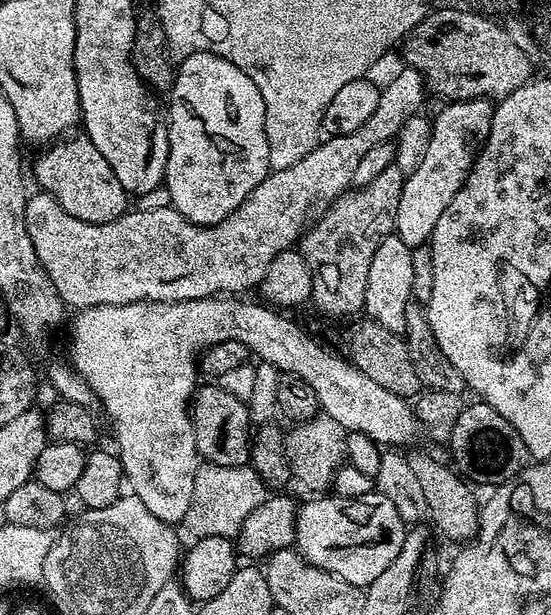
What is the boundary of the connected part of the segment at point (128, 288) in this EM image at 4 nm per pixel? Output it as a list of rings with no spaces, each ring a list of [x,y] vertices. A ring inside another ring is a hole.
[[[407,66],[401,67],[401,69],[401,72],[398,73],[388,85],[385,83],[383,87],[381,87],[377,109],[374,110],[374,114],[370,114],[369,120],[362,122],[362,126],[358,126],[358,130],[354,130],[350,134],[342,134],[341,136],[328,136],[323,142],[317,144],[313,152],[306,154],[306,158],[302,158],[302,162],[294,162],[294,166],[286,166],[286,170],[269,171],[268,177],[262,182],[258,182],[258,186],[254,186],[254,190],[246,198],[246,202],[242,202],[242,206],[238,206],[238,210],[234,210],[234,214],[222,218],[222,222],[218,222],[217,224],[195,224],[187,220],[184,215],[174,207],[144,211],[129,210],[125,212],[124,215],[114,218],[114,222],[102,222],[101,224],[82,222],[82,218],[74,218],[74,214],[66,214],[66,210],[62,210],[62,206],[58,206],[58,202],[50,193],[39,190],[33,191],[26,202],[26,231],[30,233],[30,242],[34,242],[34,254],[38,254],[38,262],[42,262],[42,266],[46,270],[46,274],[50,274],[50,278],[54,282],[58,294],[64,300],[65,305],[72,310],[93,308],[94,306],[106,306],[107,304],[129,304],[130,302],[138,302],[139,300],[157,300],[158,302],[166,302],[167,304],[177,304],[179,300],[197,300],[198,298],[219,296],[221,294],[244,294],[247,293],[244,292],[247,288],[255,289],[264,281],[264,276],[268,272],[270,262],[274,262],[274,258],[278,258],[278,254],[289,251],[289,249],[299,241],[302,233],[305,231],[306,225],[309,223],[308,215],[311,214],[312,207],[314,207],[315,204],[327,206],[331,204],[332,201],[337,200],[341,193],[347,191],[352,184],[352,175],[358,166],[358,162],[361,161],[374,146],[395,141],[397,137],[399,137],[404,123],[406,123],[410,117],[417,115],[417,113],[421,111],[420,103],[424,100],[424,92],[426,93],[426,81],[421,78],[418,70]]]

